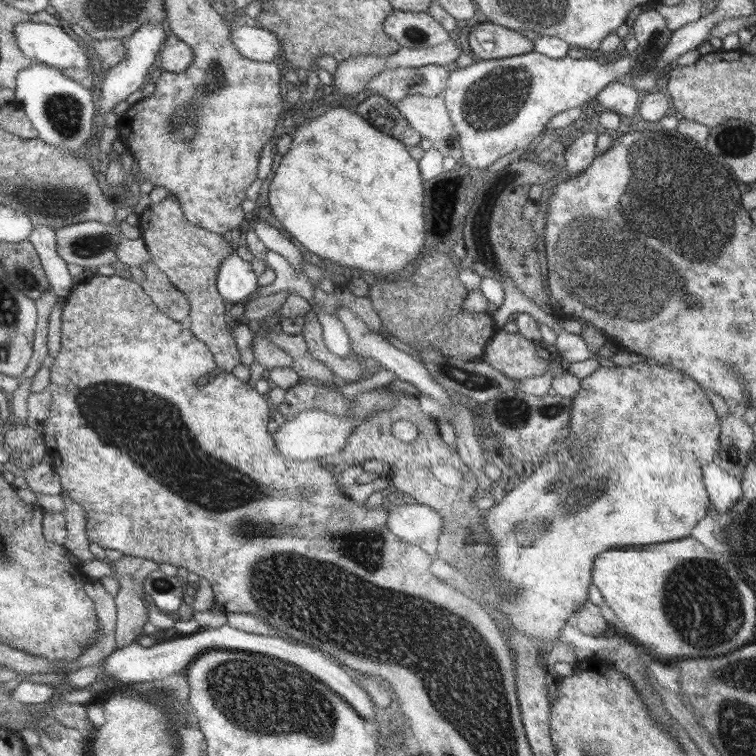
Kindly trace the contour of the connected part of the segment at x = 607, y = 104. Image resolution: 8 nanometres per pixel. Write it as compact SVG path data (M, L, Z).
M615 81L604 86L593 101L603 110L616 112L619 116L629 119L638 108L641 95L631 85Z

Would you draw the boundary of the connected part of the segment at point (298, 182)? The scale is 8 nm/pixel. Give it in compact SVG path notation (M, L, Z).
M340 107L331 108L315 117L315 119L311 118L308 123L299 126L298 129L293 128L290 134L292 145L282 155L277 168L273 172L267 196L271 214L289 232L294 242L299 242L301 246L305 246L311 254L315 254L319 258L325 258L325 260L329 260L337 266L343 266L343 268L357 268L357 270L369 272L375 278L379 278L379 276L384 278L387 274L395 274L395 272L399 272L404 266L407 266L410 260L419 256L419 252L423 248L423 242L425 242L425 232L423 232L423 186L421 186L420 168L417 168L417 160L407 154L404 143L395 140L392 135L375 130L354 111L349 112L347 109Z

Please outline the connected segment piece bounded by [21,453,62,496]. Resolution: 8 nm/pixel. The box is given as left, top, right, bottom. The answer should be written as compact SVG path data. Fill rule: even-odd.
M47 453L41 456L40 463L37 465L22 466L21 470L24 472L28 488L34 494L55 496L62 492L59 477L54 473L51 457Z

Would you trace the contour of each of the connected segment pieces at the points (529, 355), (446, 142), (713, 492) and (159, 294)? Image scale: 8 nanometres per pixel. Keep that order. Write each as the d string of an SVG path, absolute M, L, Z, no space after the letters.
M502 329L497 330L484 346L481 362L516 382L543 376L549 368L549 360L537 356L536 342L525 339L520 333L507 333Z
M407 95L394 102L401 116L443 156L461 160L460 144L441 95Z
M717 461L704 464L703 481L710 507L719 516L741 496L740 479L721 468Z
M149 257L141 266L142 279L140 286L145 294L163 314L172 318L174 322L189 326L189 306L187 299L178 292L171 281L160 271L158 266Z

